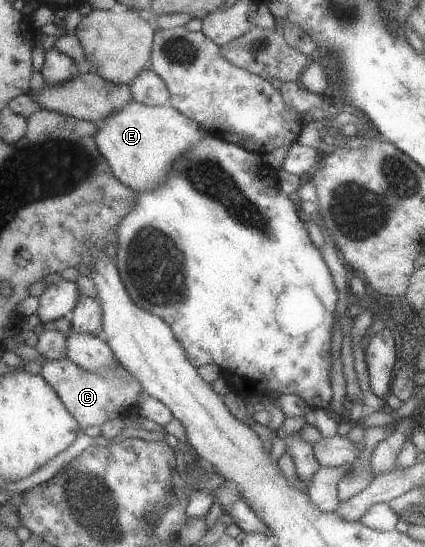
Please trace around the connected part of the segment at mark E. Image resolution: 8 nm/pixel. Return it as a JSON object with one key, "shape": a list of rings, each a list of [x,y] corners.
{"shape":[[[133,100],[96,127],[93,142],[107,161],[111,174],[135,192],[161,185],[176,158],[191,151],[201,139],[213,137],[198,122],[166,104],[150,107]]]}

